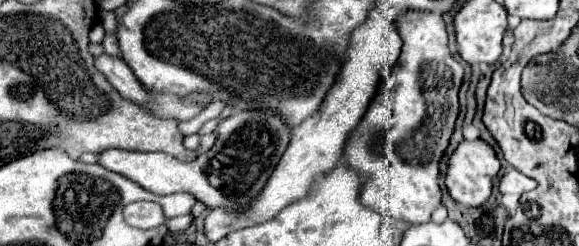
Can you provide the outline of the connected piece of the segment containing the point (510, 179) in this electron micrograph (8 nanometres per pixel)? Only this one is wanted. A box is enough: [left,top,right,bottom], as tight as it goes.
[500,170,536,196]

